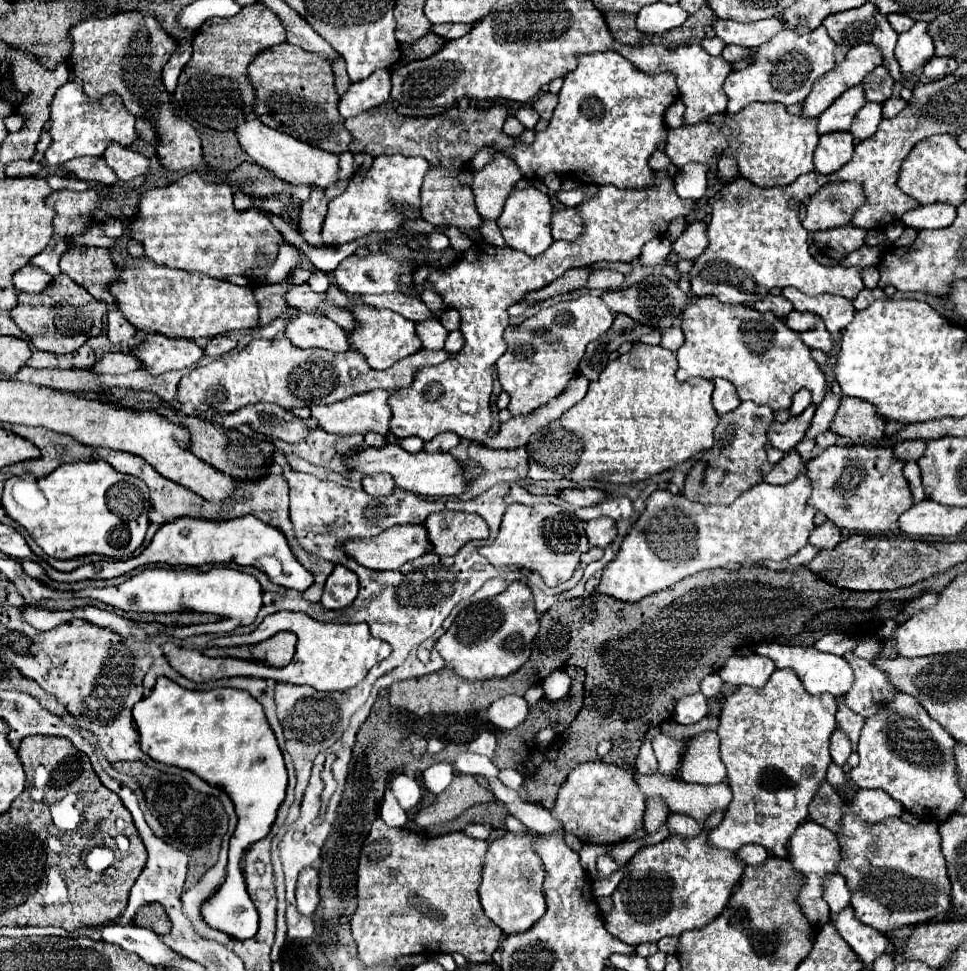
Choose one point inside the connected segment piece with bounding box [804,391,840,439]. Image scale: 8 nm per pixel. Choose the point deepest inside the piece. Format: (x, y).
(825, 413)

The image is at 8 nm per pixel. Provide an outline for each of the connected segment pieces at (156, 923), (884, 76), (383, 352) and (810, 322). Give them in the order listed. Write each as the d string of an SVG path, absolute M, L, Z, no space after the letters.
M160 903L144 905L144 907L136 913L134 923L140 925L140 927L152 929L152 931L158 933L158 935L166 935L166 933L172 929L170 919L168 919L168 915L166 915L166 911L164 911L164 907L162 907Z
M872 71L866 79L864 79L864 91L866 91L866 99L868 101L876 101L882 103L888 97L892 97L892 87L894 87L894 79L888 71Z
M356 305L350 309L352 317L354 317L354 329L348 335L350 347L356 349L358 353L362 353L366 357L366 363L372 369L388 369L392 367L396 361L416 353L422 349L422 343L416 335L416 323L404 319L402 315L396 315L394 311L388 309L376 309L376 307L368 307L368 305Z
M790 311L784 321L786 321L786 325L788 325L792 331L808 331L808 329L812 329L812 327L820 321L820 317L814 315L814 313Z

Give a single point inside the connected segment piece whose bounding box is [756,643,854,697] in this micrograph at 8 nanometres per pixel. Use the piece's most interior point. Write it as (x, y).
(820, 672)

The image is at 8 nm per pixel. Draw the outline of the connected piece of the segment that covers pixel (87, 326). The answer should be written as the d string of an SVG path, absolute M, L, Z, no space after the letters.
M58 275L42 293L18 293L18 303L10 311L10 317L30 337L36 349L50 351L54 355L66 355L80 349L90 337L100 335L102 317L106 311L108 305L104 301L94 299L68 275Z

